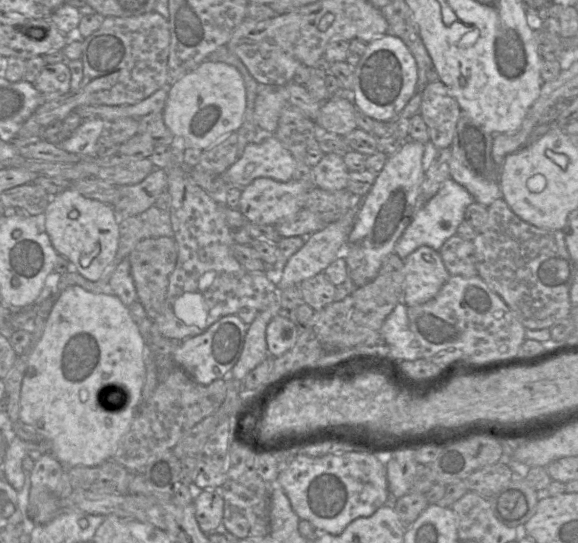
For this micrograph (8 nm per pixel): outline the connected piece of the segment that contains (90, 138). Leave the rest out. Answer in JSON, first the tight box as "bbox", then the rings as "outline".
{"bbox":[57,118,109,157],"outline":[[[85,118],[75,132],[57,146],[80,157],[96,157],[96,141],[104,131],[109,130],[109,122],[101,118]]]}

